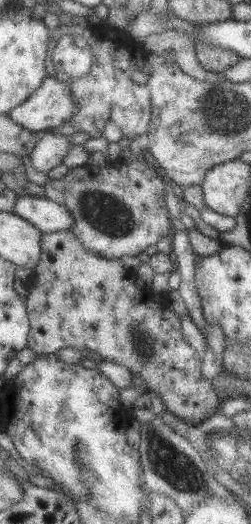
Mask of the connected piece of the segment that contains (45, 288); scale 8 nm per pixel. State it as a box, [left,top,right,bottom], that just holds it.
[25,230,224,426]

